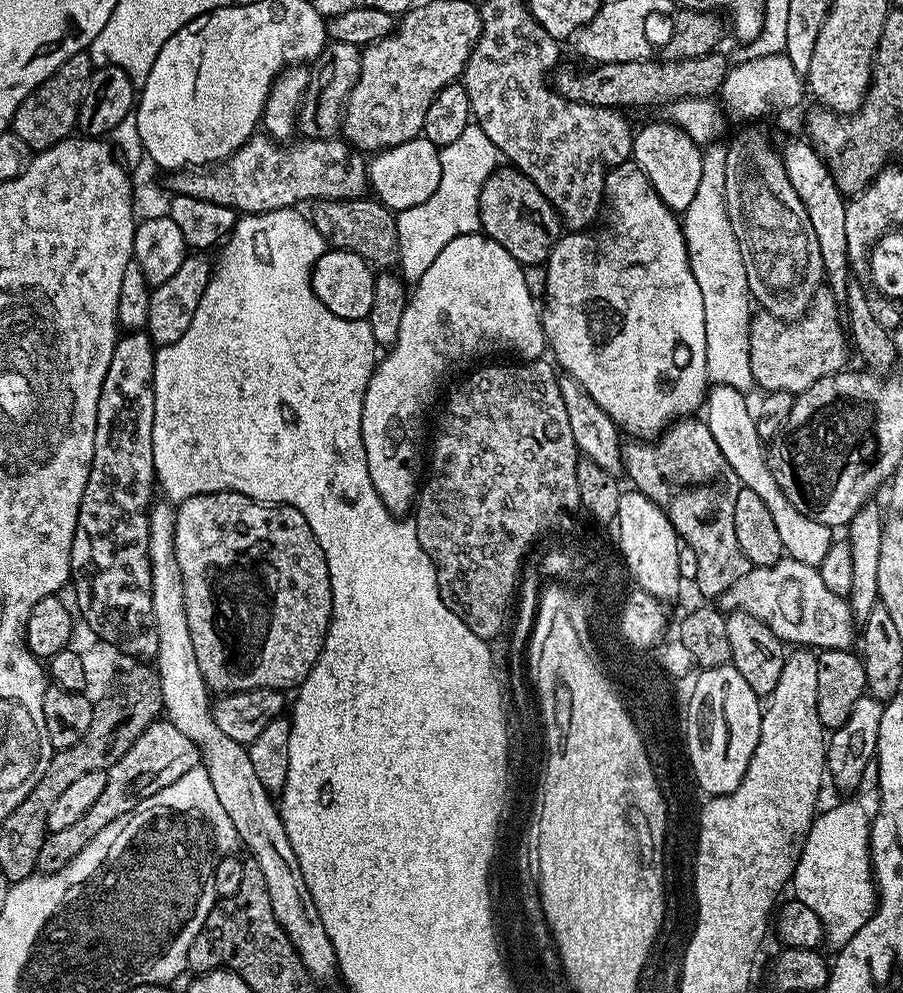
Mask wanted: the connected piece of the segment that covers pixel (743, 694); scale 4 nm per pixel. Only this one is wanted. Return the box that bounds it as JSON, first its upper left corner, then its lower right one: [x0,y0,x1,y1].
[682,663,762,798]

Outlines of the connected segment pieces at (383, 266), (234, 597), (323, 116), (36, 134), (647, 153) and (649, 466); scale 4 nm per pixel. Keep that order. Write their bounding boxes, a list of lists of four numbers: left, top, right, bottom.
[[311,198,400,270],[174,492,332,693],[298,42,361,140],[11,51,94,153],[631,120,704,212],[623,418,750,598]]

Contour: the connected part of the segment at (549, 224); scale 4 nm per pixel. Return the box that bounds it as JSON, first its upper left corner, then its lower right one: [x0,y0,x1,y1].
[480,166,562,266]

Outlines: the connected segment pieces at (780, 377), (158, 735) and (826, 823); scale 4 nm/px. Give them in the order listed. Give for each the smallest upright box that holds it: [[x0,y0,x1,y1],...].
[[750,286,850,394],[36,718,201,874],[794,804,878,950]]

